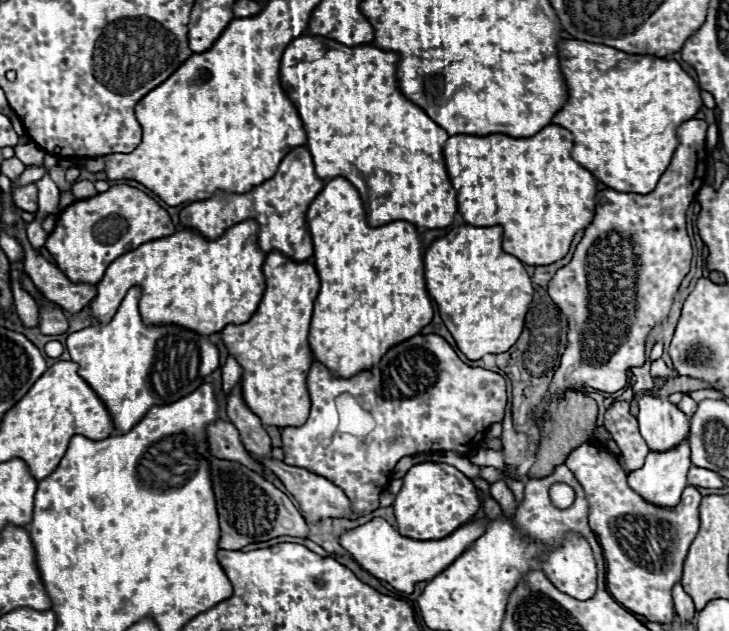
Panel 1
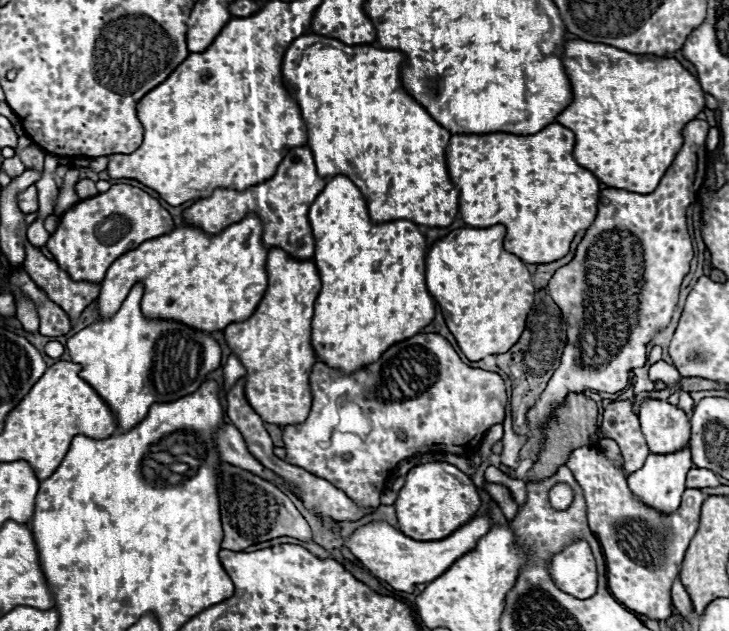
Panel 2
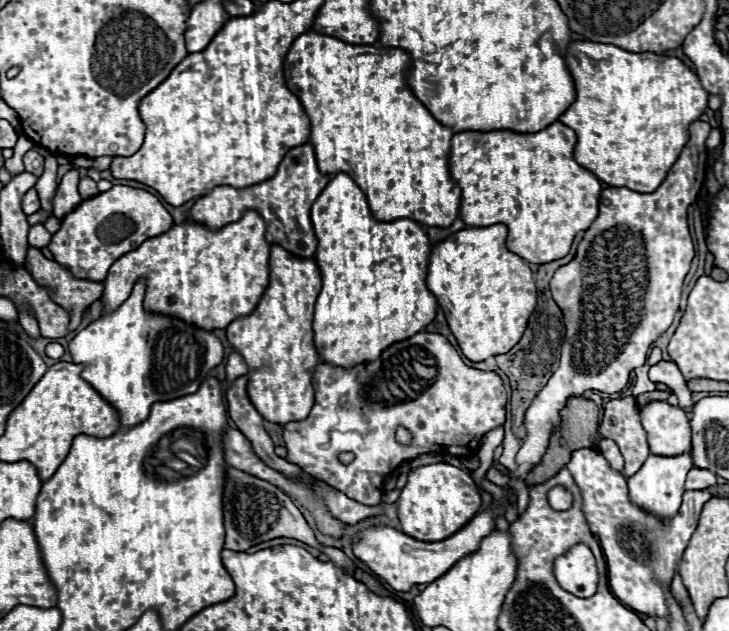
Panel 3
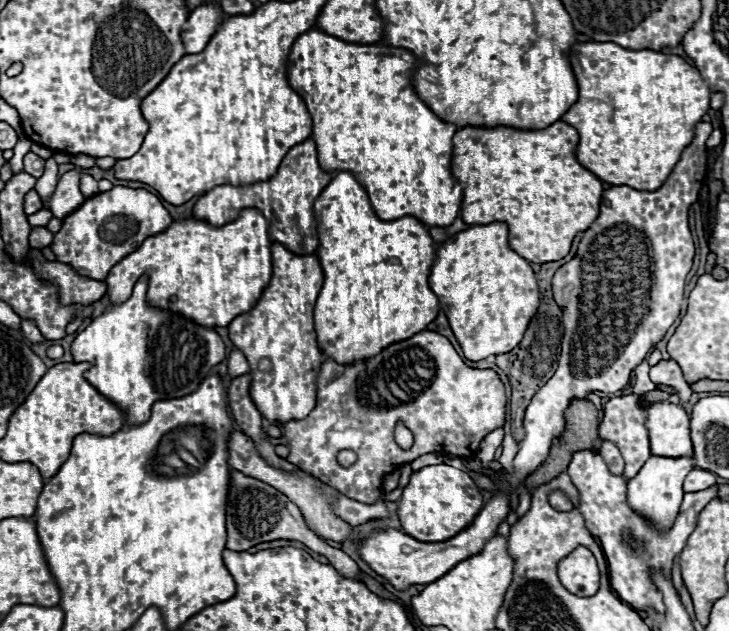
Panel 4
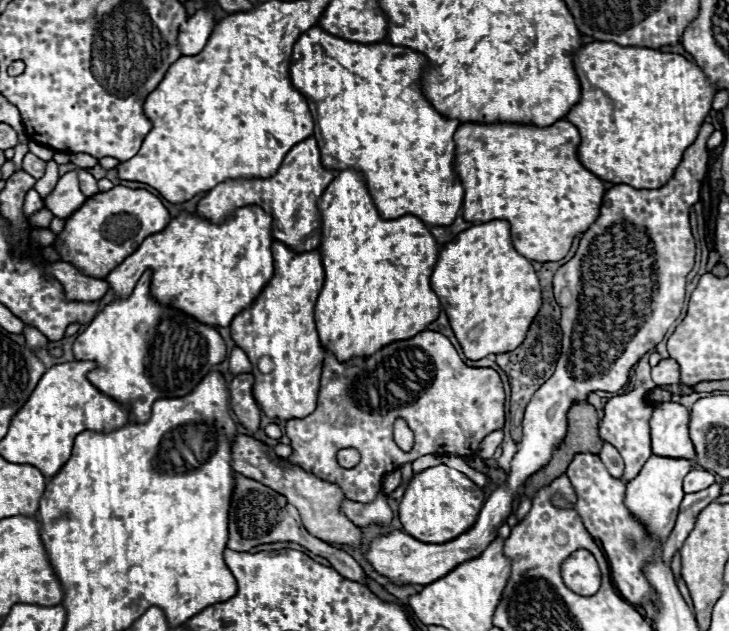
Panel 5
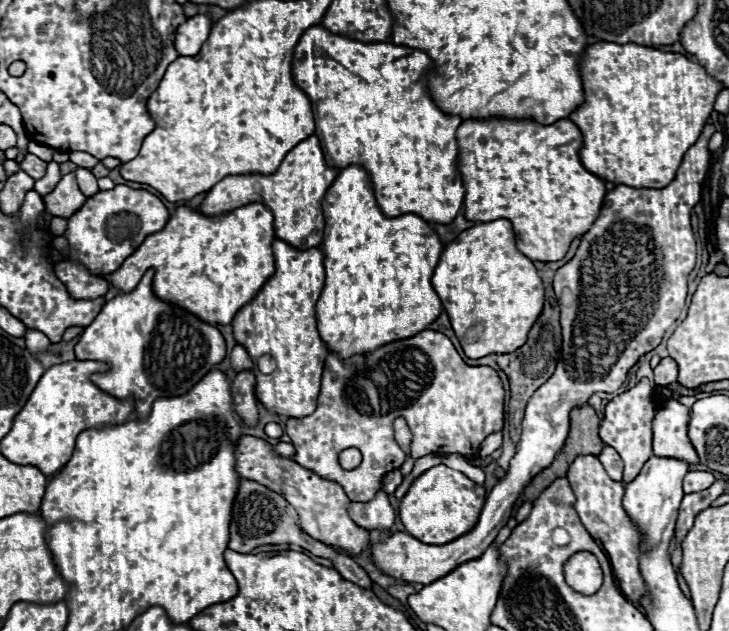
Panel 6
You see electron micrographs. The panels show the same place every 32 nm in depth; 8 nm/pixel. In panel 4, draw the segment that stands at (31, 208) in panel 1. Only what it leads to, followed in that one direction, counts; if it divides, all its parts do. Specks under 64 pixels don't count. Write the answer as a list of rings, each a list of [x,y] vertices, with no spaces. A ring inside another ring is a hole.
[[[30,190],[24,198],[24,212],[26,214],[32,214],[32,212],[38,212],[42,208],[42,202],[40,202],[40,196],[38,196],[36,190]]]

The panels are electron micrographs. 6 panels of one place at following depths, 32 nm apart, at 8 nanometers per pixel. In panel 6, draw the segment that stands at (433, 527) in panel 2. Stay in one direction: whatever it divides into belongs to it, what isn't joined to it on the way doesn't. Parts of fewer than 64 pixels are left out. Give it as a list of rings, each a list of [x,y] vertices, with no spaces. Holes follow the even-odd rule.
[[[440,464],[428,468],[410,484],[400,504],[400,520],[410,536],[426,544],[446,544],[462,536],[462,532],[468,532],[476,524],[478,512],[482,510],[484,502],[486,502],[484,486],[474,484],[462,472]]]

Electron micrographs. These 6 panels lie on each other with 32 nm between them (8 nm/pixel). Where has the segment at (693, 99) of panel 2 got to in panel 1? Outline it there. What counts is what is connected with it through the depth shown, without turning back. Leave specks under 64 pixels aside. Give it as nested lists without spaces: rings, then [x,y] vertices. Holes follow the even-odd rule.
[[[560,40],[558,62],[562,78],[566,82],[568,98],[562,110],[554,114],[550,124],[562,126],[572,132],[572,158],[586,170],[590,170],[598,182],[606,184],[612,190],[636,194],[652,192],[678,146],[676,128],[682,122],[694,118],[694,114],[702,106],[696,80],[686,74],[674,60],[664,60],[650,54],[626,54],[610,46],[590,44],[582,40]]]

